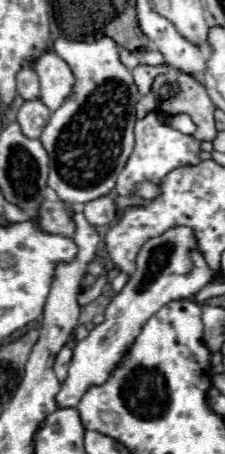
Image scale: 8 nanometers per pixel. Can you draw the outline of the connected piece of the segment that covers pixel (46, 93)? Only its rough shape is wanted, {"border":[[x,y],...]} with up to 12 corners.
{"border":[[54,51],[36,61],[40,99],[56,111],[74,87],[74,73]]}

